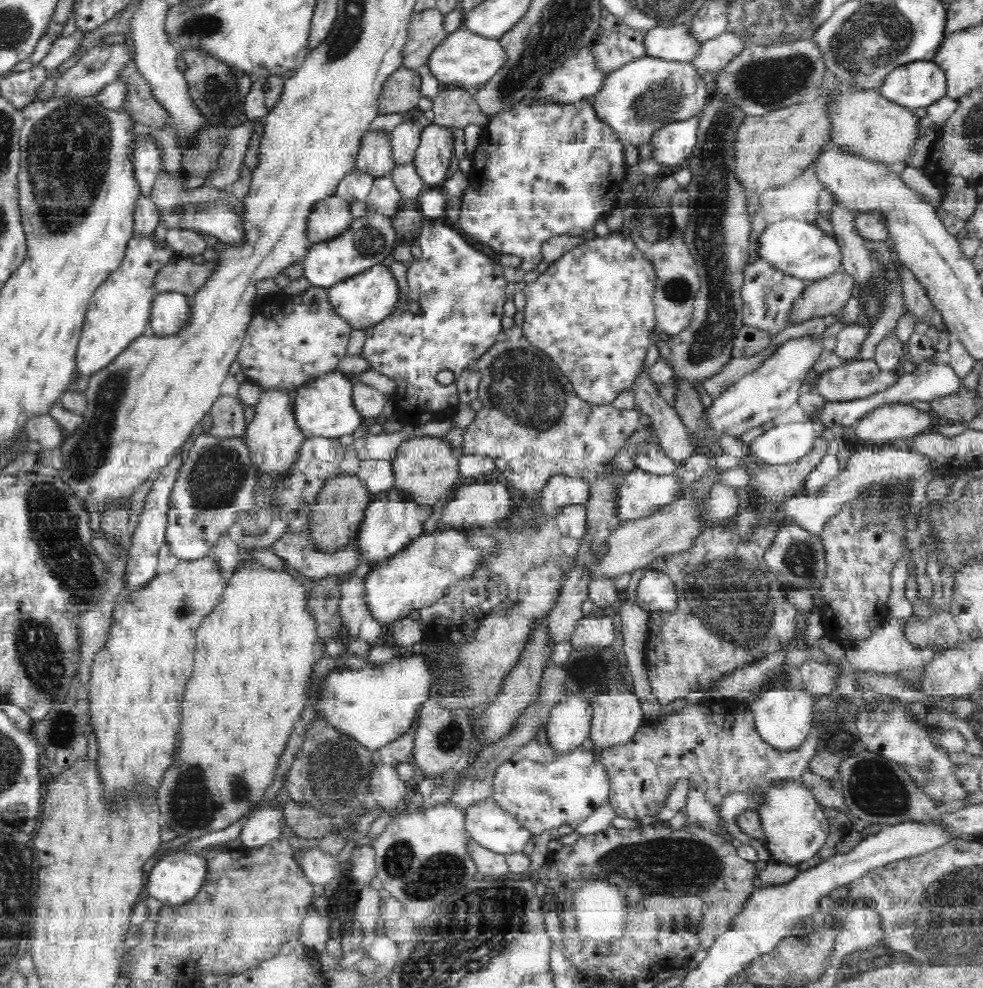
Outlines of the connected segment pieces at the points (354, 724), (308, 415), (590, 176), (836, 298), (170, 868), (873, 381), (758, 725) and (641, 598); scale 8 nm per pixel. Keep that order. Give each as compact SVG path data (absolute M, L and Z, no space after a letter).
M419 652L382 664L368 664L360 670L342 666L326 674L322 680L316 694L318 700L314 704L316 718L369 752L376 751L411 728L416 711L429 698L431 687L438 680L439 676L432 673Z
M334 371L325 377L315 378L294 392L292 396L294 421L304 438L331 438L336 441L344 434L353 434L364 418L352 405L350 397L352 386L345 374Z
M590 99L562 106L521 103L492 113L486 128L483 128L482 142L472 154L468 188L460 199L458 226L466 236L501 256L519 256L522 260L520 269L528 272L542 262L541 248L546 241L558 235L584 236L594 229L596 221L607 217L616 208L628 166L624 163L620 142L614 132L593 114L591 104Z
M832 273L823 279L812 281L786 314L786 327L824 315L836 315L854 294L852 277L844 273Z
M175 850L157 859L147 874L144 895L153 896L165 904L180 904L189 900L200 890L206 874L206 861L199 851Z
M873 358L844 362L821 374L817 381L818 394L829 401L847 401L872 396L894 386L902 374L882 370Z
M791 671L771 678L771 686L766 692L758 693L750 700L750 710L755 716L755 728L772 748L780 753L793 753L809 737L814 724L814 698L801 677Z
M647 570L642 580L638 582L636 592L637 606L648 613L658 610L668 612L676 607L675 585L663 571Z

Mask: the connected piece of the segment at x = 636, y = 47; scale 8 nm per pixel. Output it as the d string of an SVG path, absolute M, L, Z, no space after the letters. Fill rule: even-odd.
M604 5L599 26L588 46L595 70L601 74L610 73L618 67L646 55L642 40L647 31L628 28L620 22Z

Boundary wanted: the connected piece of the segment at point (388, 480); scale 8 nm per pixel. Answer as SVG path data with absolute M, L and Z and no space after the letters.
M384 459L361 460L354 475L366 487L369 500L380 500L381 496L394 486L392 465Z

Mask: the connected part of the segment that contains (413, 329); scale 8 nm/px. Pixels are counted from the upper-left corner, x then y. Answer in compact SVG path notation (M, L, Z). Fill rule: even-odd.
M423 218L420 222L420 229L418 230L418 244L420 244L422 253L419 259L415 259L411 266L408 267L406 272L406 278L408 282L408 294L407 298L400 295L398 292L398 298L394 302L394 308L392 312L372 326L364 329L366 339L364 340L364 348L362 348L362 353L360 358L366 360L366 365L368 365L368 370L376 370L388 378L394 380L396 384L396 390L391 397L394 404L394 411L391 418L400 421L402 426L410 427L412 429L418 428L423 424L428 424L428 422L434 422L443 419L451 419L457 412L457 406L460 404L458 399L458 390L456 389L456 379L462 374L462 370L466 369L470 364L476 362L480 357L484 356L486 352L496 344L496 336L502 331L502 318L504 318L504 304L506 304L506 284L508 283L505 274L503 273L503 266L499 262L495 262L490 259L487 255L478 251L476 248L472 247L466 240L456 232L451 225L446 225L443 220L432 220ZM406 304L417 305L419 311L416 313L404 313L401 312L406 310ZM441 370L451 370L454 374L454 380L451 384L441 384L438 382L438 372Z

